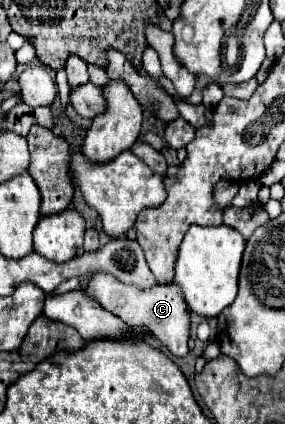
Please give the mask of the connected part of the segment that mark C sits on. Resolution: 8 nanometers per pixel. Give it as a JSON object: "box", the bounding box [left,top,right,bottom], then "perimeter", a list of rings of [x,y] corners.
{"box":[81,273,189,357],"perimeter":[[[95,273],[85,281],[81,289],[87,293],[87,297],[103,305],[103,309],[117,315],[125,323],[143,327],[175,357],[185,357],[189,353],[189,311],[187,311],[187,303],[183,301],[183,293],[179,293],[179,287],[175,283],[155,285],[151,289],[139,289],[139,287],[123,285],[109,273]]]}

